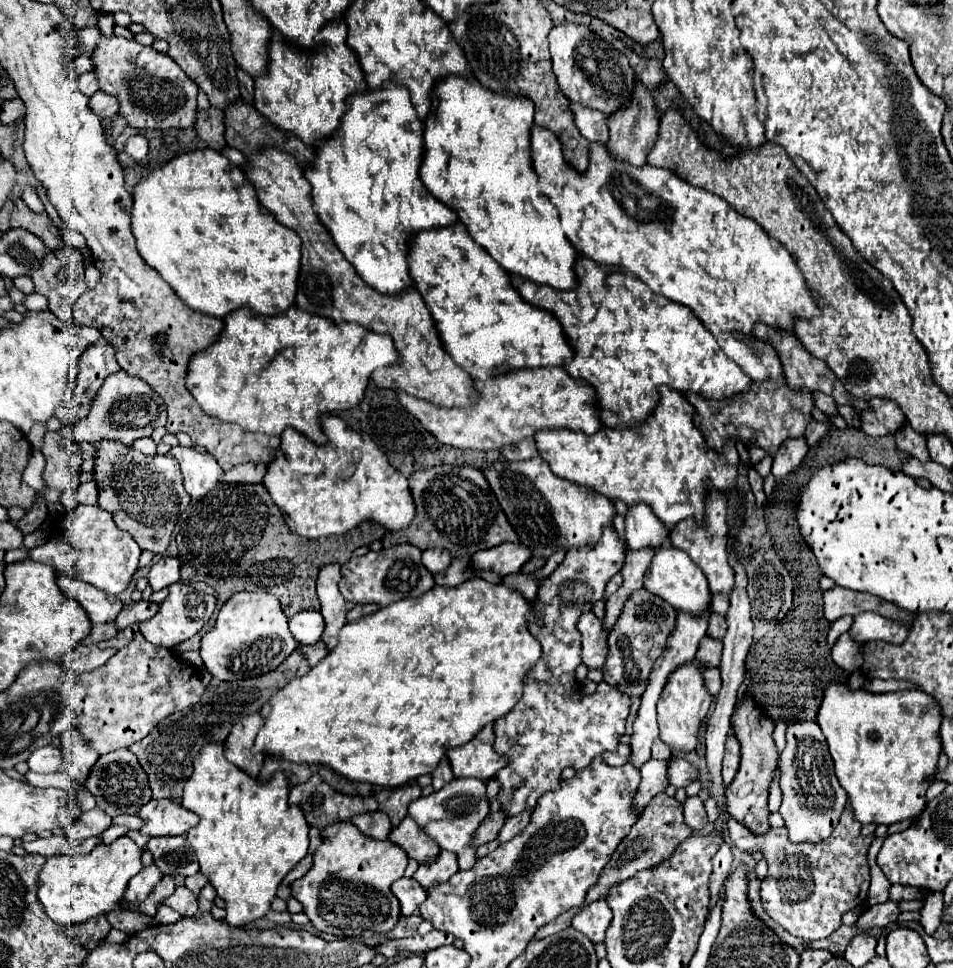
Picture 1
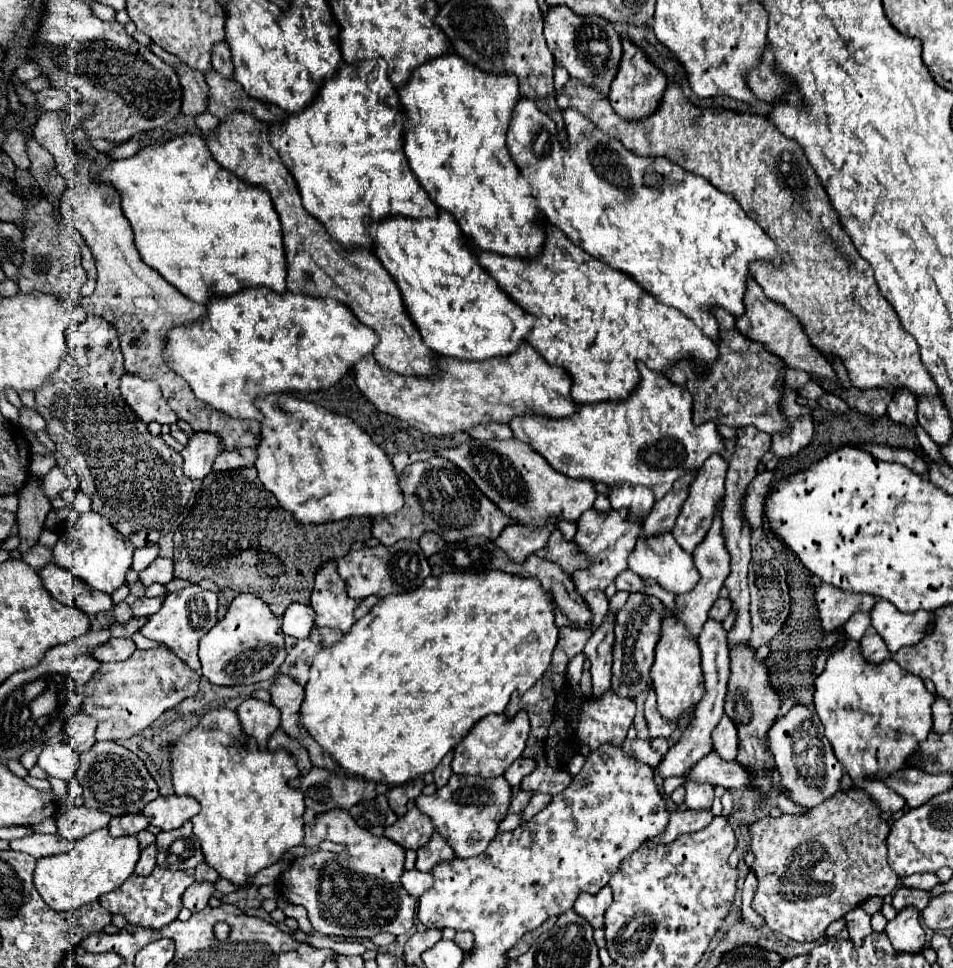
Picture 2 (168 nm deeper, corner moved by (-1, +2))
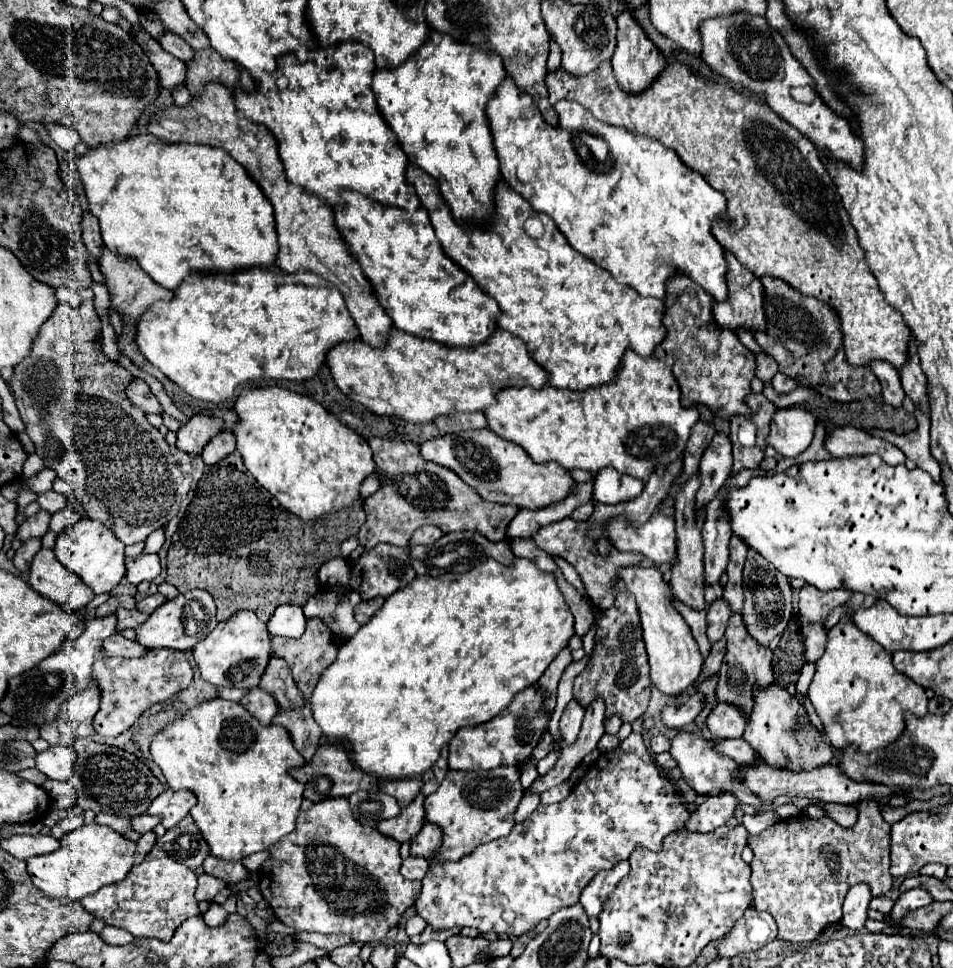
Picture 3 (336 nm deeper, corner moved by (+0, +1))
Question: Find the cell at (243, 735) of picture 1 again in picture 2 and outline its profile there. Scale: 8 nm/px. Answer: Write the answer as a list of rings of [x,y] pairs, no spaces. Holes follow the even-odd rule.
[[[246,699],[236,709],[244,731],[258,741],[258,747],[264,749],[272,731],[280,727],[280,711],[260,699]]]

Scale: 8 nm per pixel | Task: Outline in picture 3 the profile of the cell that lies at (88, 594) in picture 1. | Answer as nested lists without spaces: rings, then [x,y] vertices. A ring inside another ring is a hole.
[[[41,548],[37,552],[27,580],[33,590],[73,611],[85,608],[95,598],[83,580],[75,578],[67,568],[63,568],[63,564],[59,564],[53,550]]]

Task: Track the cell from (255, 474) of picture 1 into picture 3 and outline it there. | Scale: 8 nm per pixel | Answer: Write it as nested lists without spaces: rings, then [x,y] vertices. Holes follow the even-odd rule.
[[[221,432],[219,436],[215,436],[215,440],[211,440],[211,444],[207,444],[207,448],[203,448],[203,462],[207,466],[213,466],[217,464],[219,460],[227,458],[231,452],[237,450],[237,444],[235,444],[235,436],[233,432]]]

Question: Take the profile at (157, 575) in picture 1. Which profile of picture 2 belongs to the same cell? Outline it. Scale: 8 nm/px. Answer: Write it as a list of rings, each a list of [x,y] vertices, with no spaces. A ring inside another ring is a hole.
[[[156,557],[142,573],[140,573],[140,581],[148,587],[152,583],[162,583],[166,585],[168,581],[172,581],[172,559],[164,559],[164,557]]]

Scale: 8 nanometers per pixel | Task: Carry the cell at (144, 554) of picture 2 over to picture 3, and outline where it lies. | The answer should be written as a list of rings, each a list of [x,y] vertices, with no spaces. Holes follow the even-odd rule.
[[[161,528],[161,530],[155,530],[153,534],[147,536],[147,540],[145,540],[145,550],[143,550],[143,552],[147,552],[147,554],[153,554],[153,552],[155,552],[155,554],[157,554],[163,544],[165,544],[165,534],[163,534],[163,528]]]

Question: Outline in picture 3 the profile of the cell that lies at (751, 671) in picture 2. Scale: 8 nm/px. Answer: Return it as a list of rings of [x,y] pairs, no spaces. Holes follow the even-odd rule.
[[[733,614],[725,632],[727,638],[727,654],[723,658],[721,670],[719,670],[719,684],[717,684],[717,700],[723,704],[737,706],[745,718],[753,712],[753,700],[755,688],[769,688],[773,684],[773,672],[771,672],[771,652],[769,648],[763,648],[757,644],[745,630],[745,624],[741,620],[741,614]]]

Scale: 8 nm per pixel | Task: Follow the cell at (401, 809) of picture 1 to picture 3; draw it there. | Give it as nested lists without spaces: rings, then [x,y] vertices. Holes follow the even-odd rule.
[[[415,778],[415,780],[397,780],[395,782],[393,798],[397,800],[399,808],[405,808],[419,794],[421,786],[423,786],[423,780],[421,778]]]

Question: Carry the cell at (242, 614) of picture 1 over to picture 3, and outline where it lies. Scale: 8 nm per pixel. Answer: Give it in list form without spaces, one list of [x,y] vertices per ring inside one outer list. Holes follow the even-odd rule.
[[[239,610],[229,620],[219,622],[215,630],[193,648],[195,662],[201,678],[213,686],[225,688],[257,688],[269,658],[271,658],[271,634],[267,624],[251,610]]]

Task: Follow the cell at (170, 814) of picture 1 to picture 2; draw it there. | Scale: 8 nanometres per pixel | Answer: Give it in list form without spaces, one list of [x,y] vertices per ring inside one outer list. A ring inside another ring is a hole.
[[[160,795],[152,803],[148,803],[142,813],[152,819],[152,825],[160,827],[162,831],[170,831],[192,819],[198,811],[198,801],[188,795]]]

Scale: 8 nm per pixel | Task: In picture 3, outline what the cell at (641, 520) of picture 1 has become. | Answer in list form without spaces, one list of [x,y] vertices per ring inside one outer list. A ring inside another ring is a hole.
[[[605,468],[595,476],[593,498],[601,504],[621,504],[637,498],[643,492],[643,482],[633,476],[623,476],[615,468]]]

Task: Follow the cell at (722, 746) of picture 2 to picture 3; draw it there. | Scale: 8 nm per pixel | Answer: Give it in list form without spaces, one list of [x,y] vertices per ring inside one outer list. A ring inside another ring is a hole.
[[[717,704],[715,712],[707,716],[707,728],[715,738],[741,738],[745,730],[745,720],[737,708]]]

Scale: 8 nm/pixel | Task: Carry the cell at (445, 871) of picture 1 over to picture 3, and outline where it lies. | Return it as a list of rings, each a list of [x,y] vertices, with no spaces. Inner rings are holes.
[[[425,824],[423,832],[419,832],[415,840],[411,840],[411,856],[423,856],[427,860],[433,860],[441,844],[443,844],[441,830],[433,824]]]

